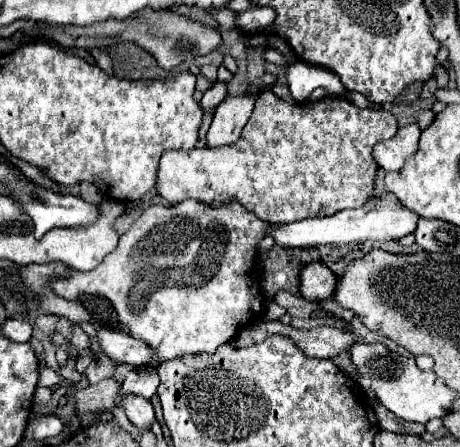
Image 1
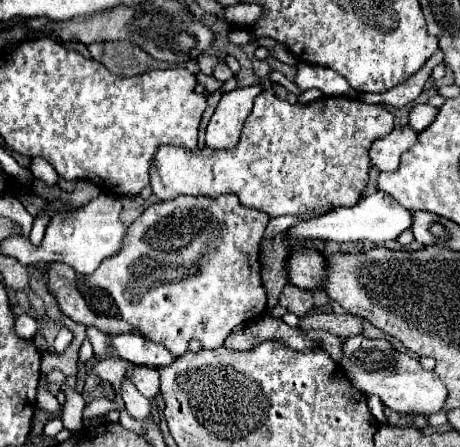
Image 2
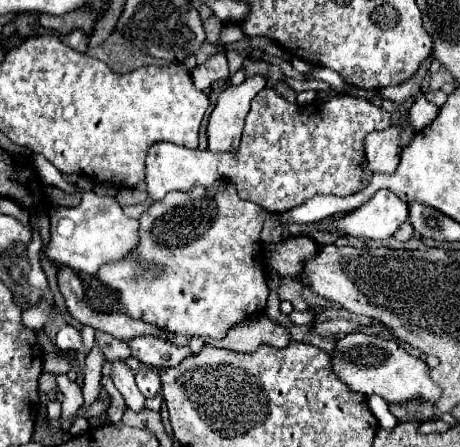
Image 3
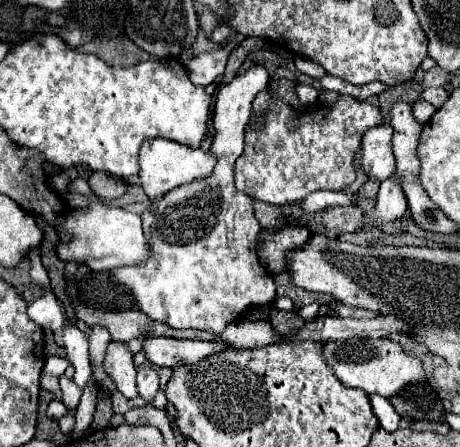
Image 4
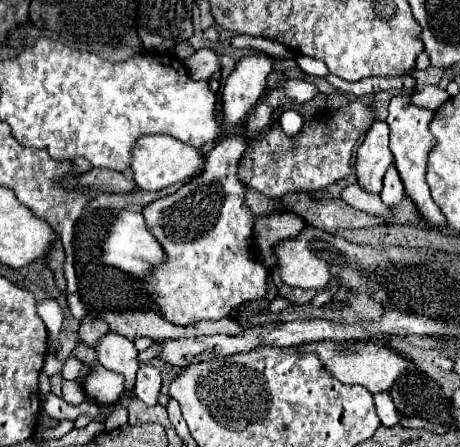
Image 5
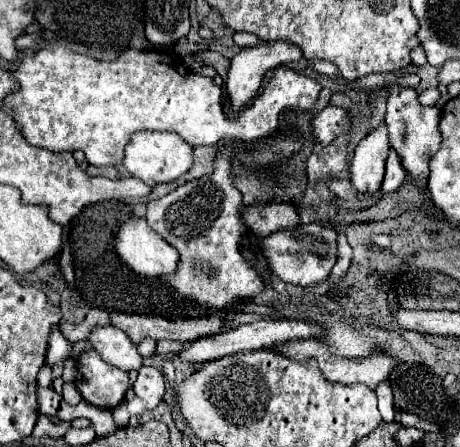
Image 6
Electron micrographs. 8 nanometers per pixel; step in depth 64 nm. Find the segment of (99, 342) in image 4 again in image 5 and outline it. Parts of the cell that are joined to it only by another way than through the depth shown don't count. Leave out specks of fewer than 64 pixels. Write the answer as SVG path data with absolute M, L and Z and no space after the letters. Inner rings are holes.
M88 316L84 318L84 322L80 324L80 330L78 330L80 340L90 348L94 348L96 342L100 340L100 336L104 336L104 334L108 334L108 324L104 324L104 320L98 320L98 318L88 320Z

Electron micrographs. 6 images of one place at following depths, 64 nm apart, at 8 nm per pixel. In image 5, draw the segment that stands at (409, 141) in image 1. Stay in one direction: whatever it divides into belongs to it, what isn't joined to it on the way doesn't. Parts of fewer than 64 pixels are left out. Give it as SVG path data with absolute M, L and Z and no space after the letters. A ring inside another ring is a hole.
M376 120L356 152L358 184L368 192L382 190L382 178L386 170L394 164L392 152L388 148L388 134L388 124Z

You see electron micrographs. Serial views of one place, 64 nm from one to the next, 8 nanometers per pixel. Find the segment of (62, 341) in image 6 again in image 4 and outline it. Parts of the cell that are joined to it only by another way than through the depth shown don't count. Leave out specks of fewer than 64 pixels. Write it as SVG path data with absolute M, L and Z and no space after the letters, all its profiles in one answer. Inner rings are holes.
M42 286L46 292L28 306L28 316L34 324L44 330L58 330L64 324L64 314L56 302L56 296L48 286Z

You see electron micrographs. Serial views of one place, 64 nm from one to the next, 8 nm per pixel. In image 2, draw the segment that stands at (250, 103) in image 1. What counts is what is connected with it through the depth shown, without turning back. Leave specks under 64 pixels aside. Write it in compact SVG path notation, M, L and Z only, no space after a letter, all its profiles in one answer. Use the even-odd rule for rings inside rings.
M250 86L222 94L218 108L206 128L208 148L234 148L238 144L240 130L252 110L258 92L260 86Z

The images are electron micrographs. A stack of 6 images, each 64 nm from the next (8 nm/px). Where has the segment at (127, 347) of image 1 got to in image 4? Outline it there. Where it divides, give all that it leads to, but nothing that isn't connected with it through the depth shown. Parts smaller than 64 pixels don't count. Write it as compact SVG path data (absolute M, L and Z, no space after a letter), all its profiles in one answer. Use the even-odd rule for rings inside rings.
M144 338L142 352L146 360L156 366L176 368L188 362L198 362L208 354L226 350L226 344L202 340L176 340L176 338Z

